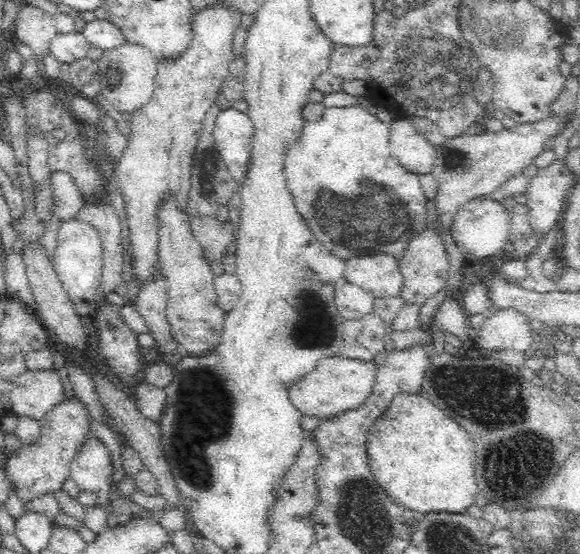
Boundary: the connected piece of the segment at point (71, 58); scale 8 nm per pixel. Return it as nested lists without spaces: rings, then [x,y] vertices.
[[[76,31],[68,33],[68,35],[56,35],[52,39],[52,47],[50,51],[52,56],[56,58],[62,70],[70,67],[74,61],[86,57],[88,49],[91,45],[88,40]]]

